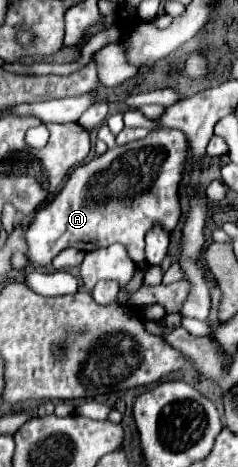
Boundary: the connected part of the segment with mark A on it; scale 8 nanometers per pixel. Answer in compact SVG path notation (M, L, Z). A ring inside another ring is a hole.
M158 129L140 141L132 141L128 145L108 149L104 155L94 157L90 163L76 167L72 171L70 179L66 181L64 189L54 197L54 201L48 203L46 207L42 207L34 215L30 227L24 235L26 245L28 245L28 249L26 249L28 261L34 267L38 267L38 265L44 267L62 249L66 249L70 245L74 249L94 251L98 247L122 243L128 249L130 259L138 265L138 273L134 273L134 281L130 281L130 285L126 285L126 289L122 289L114 301L114 305L124 307L126 297L130 295L130 289L138 289L138 285L142 283L144 271L146 271L146 261L144 261L144 237L146 237L146 233L154 225L160 225L162 229L168 229L168 231L172 231L178 225L178 219L180 219L178 183L180 183L182 169L184 169L186 161L188 161L188 143L186 143L184 133L178 129Z

